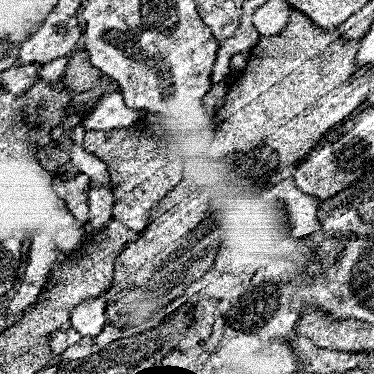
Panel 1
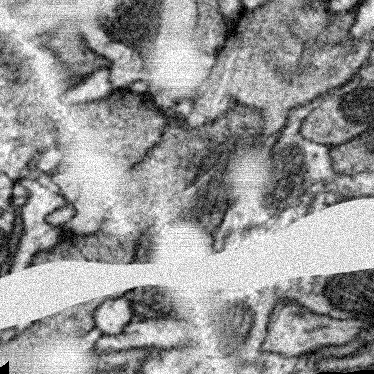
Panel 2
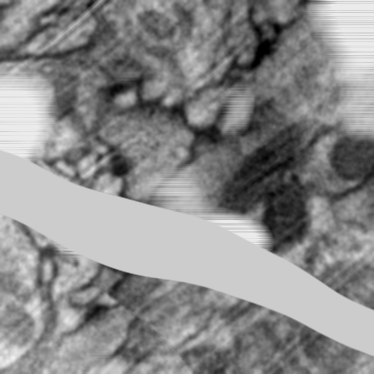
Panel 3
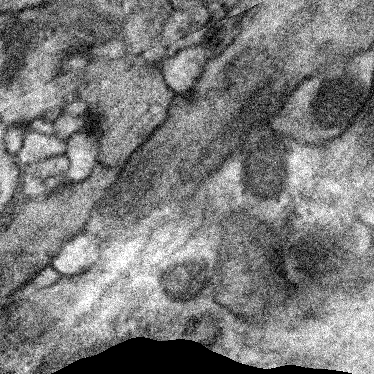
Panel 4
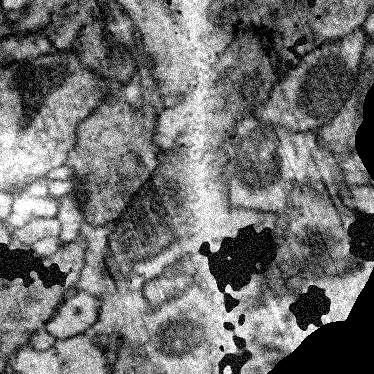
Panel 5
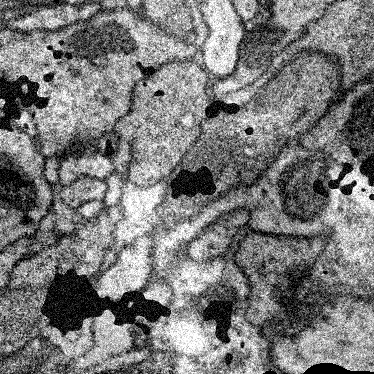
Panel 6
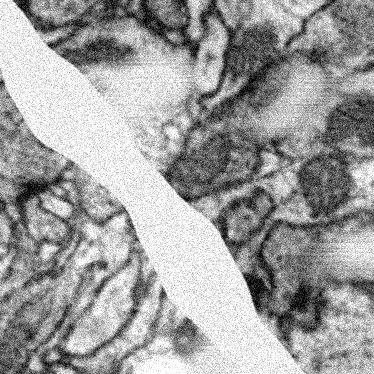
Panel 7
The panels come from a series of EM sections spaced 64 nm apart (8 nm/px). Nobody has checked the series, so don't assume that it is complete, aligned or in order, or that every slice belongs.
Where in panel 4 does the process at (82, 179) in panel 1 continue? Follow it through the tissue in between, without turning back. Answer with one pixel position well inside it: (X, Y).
(67, 125)

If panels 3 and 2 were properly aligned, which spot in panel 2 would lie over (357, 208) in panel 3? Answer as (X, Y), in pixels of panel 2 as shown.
(361, 152)

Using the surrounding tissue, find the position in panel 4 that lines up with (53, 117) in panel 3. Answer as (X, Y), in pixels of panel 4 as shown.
(0, 87)

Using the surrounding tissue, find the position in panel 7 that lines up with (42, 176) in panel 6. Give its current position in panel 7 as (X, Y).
(4, 215)

